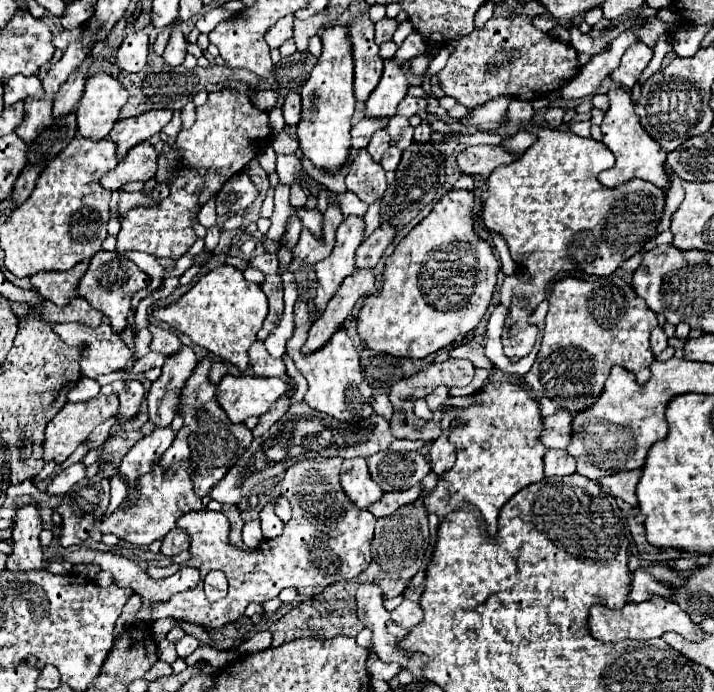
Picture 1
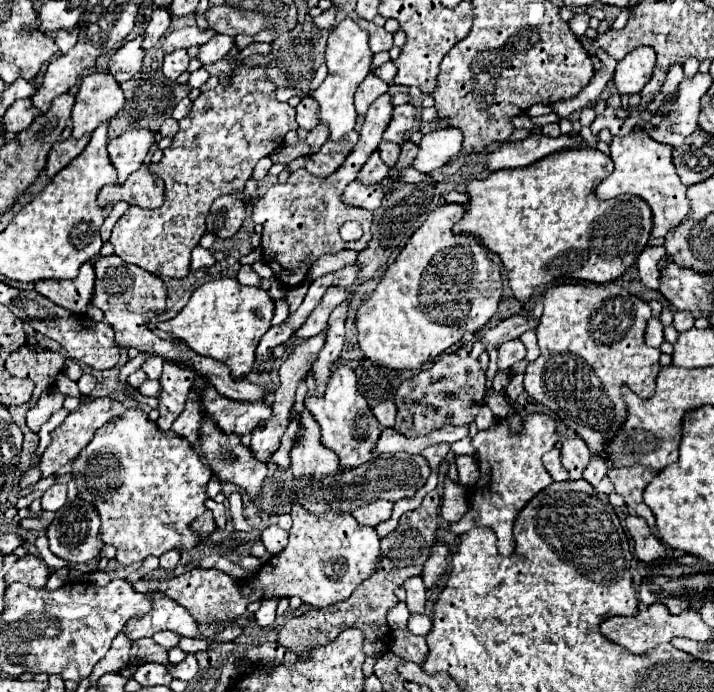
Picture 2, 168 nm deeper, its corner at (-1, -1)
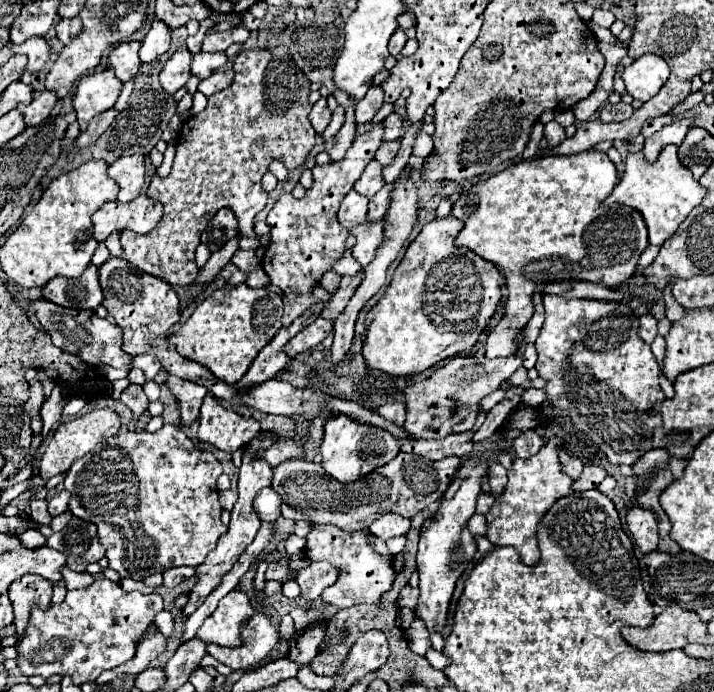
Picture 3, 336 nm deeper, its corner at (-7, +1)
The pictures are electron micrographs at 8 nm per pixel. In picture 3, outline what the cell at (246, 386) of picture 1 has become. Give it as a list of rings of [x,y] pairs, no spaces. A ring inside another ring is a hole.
[[[206,394],[200,408],[200,430],[198,438],[212,444],[214,448],[234,452],[246,446],[254,436],[260,434],[260,422],[256,418],[246,418],[232,408],[220,406],[220,402]]]

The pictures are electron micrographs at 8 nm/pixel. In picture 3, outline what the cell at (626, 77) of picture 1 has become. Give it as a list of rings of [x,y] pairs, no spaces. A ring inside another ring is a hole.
[[[642,54],[628,68],[624,68],[622,74],[626,92],[640,102],[650,100],[662,88],[668,76],[670,76],[670,68],[656,54]]]

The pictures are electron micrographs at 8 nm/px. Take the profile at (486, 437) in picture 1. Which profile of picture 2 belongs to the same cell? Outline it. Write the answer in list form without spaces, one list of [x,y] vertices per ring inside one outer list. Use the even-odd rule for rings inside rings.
[[[534,414],[524,418],[524,430],[522,434],[514,434],[508,430],[508,424],[502,420],[500,424],[492,426],[490,430],[482,430],[472,438],[472,444],[476,448],[476,460],[480,464],[480,472],[488,474],[488,482],[478,490],[474,504],[470,512],[458,522],[450,524],[450,530],[458,536],[468,532],[470,528],[488,526],[498,536],[498,550],[502,556],[514,554],[516,542],[514,542],[514,520],[518,512],[544,488],[548,488],[554,480],[546,472],[542,464],[542,456],[554,448],[556,444],[556,422],[548,414]]]

